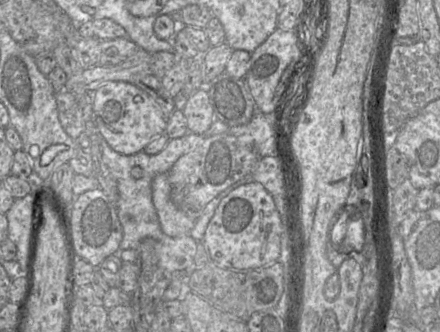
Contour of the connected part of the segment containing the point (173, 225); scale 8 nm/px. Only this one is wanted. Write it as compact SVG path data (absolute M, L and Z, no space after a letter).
M159 174L151 182L152 202L162 232L170 237L189 235L195 221L182 212L171 198L168 174Z

